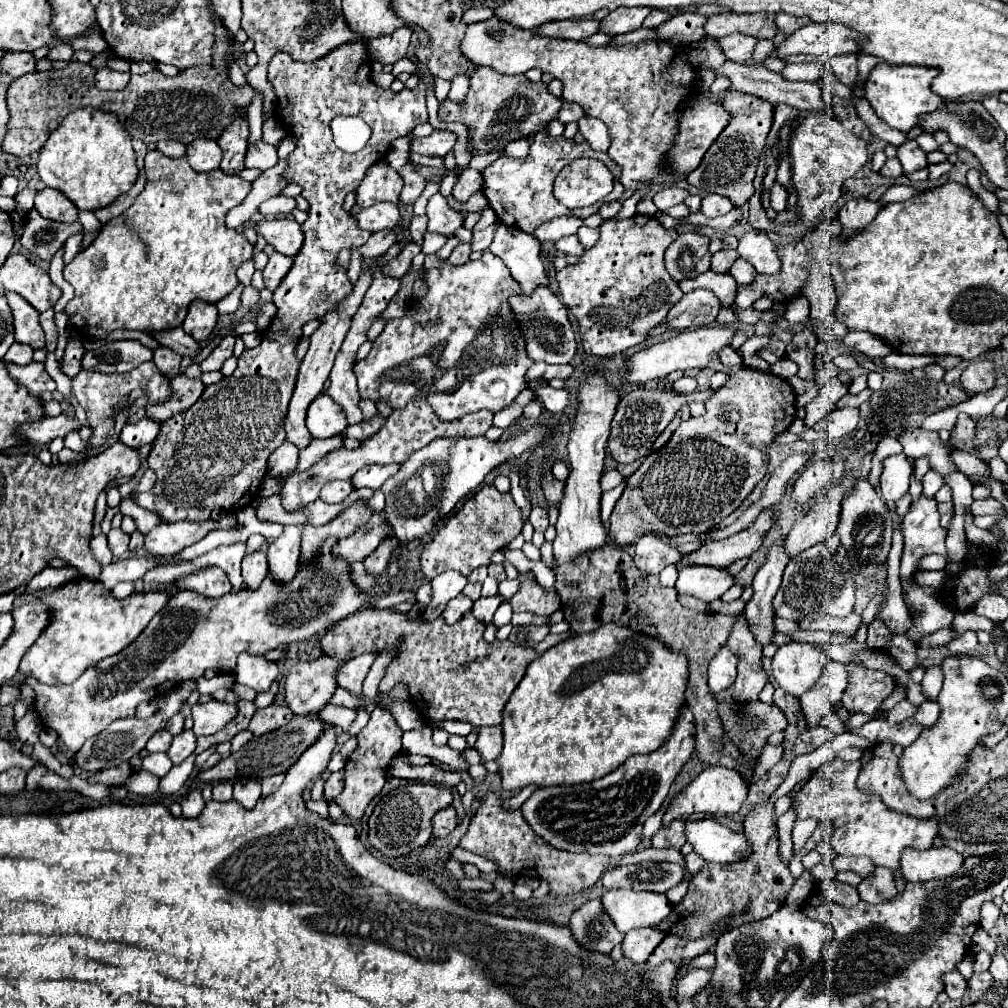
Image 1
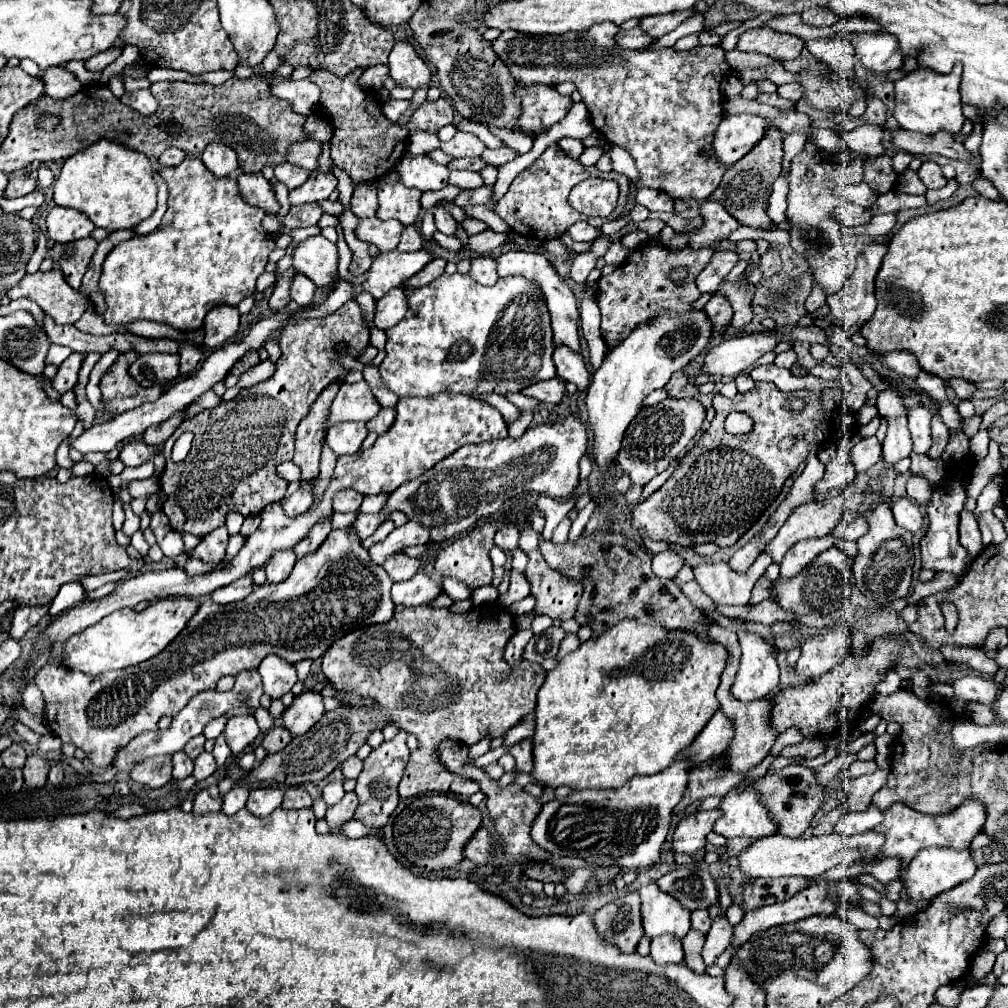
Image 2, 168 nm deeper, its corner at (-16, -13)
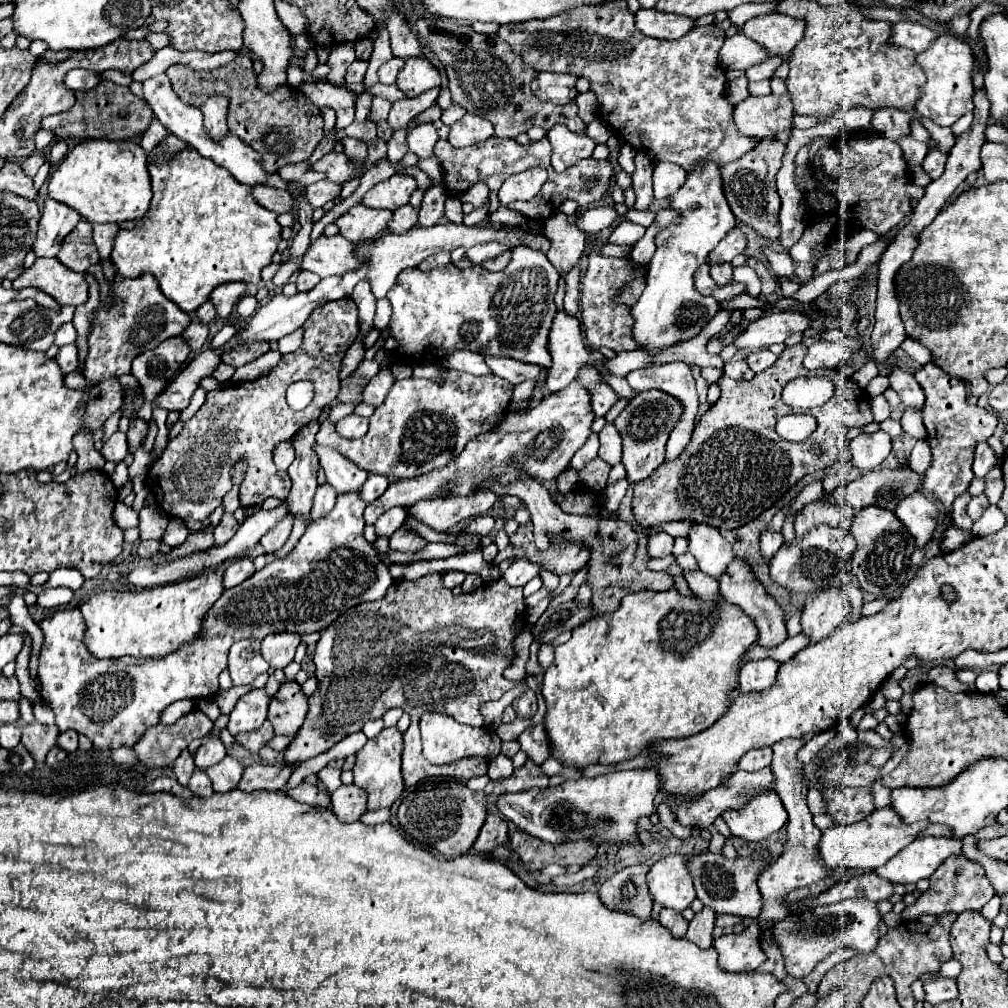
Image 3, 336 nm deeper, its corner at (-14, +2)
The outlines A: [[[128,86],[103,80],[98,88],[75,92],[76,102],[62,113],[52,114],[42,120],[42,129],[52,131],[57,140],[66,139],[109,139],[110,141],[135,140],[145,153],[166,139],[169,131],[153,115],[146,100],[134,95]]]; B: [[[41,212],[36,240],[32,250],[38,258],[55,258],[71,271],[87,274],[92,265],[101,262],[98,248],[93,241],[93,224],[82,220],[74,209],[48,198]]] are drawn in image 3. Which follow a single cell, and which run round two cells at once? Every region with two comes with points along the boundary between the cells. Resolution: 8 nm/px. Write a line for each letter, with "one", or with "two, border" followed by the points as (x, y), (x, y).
A: two, border (153, 115), (145, 128), (138, 140)
B: two, border (81, 219), (61, 242), (55, 258)

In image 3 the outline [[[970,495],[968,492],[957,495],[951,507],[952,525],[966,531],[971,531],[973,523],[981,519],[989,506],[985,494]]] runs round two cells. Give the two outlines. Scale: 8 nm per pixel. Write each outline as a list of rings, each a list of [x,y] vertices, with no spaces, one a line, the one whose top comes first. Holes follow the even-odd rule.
[[[968,492],[957,495],[951,507],[952,525],[966,531],[971,531],[971,527],[974,523],[966,511],[968,502],[972,500],[970,495]]]
[[[985,494],[972,497],[972,500],[968,502],[966,511],[968,512],[971,521],[978,521],[983,516],[985,510],[989,506],[988,499]]]

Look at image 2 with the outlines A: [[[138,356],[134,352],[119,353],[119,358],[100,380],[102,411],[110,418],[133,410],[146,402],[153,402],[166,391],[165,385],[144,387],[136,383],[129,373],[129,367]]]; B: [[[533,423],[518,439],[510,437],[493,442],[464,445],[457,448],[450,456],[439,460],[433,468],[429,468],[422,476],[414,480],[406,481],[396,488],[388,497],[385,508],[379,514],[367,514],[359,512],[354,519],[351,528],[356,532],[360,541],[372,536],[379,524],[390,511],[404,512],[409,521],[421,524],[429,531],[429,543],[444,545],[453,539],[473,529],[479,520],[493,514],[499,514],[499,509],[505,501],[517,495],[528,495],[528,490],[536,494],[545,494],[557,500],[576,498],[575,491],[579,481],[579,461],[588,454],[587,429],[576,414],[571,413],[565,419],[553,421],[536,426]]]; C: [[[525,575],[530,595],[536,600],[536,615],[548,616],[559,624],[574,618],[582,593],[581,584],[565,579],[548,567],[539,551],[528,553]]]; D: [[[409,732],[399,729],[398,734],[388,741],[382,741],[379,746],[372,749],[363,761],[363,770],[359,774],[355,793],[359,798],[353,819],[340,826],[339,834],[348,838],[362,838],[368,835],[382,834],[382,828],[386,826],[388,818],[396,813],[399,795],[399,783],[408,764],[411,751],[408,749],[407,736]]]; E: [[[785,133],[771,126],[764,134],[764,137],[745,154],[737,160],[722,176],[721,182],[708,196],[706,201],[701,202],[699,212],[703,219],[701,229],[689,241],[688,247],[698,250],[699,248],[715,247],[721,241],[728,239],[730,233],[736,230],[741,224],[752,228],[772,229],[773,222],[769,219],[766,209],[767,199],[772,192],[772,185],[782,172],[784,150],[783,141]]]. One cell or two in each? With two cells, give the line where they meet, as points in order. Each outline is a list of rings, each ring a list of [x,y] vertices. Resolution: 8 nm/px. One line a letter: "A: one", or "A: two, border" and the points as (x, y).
A: one
B: one
C: one
D: two, border (353, 819), (355, 818), (369, 827), (380, 829)
E: two, border (708, 199), (716, 200), (740, 224)

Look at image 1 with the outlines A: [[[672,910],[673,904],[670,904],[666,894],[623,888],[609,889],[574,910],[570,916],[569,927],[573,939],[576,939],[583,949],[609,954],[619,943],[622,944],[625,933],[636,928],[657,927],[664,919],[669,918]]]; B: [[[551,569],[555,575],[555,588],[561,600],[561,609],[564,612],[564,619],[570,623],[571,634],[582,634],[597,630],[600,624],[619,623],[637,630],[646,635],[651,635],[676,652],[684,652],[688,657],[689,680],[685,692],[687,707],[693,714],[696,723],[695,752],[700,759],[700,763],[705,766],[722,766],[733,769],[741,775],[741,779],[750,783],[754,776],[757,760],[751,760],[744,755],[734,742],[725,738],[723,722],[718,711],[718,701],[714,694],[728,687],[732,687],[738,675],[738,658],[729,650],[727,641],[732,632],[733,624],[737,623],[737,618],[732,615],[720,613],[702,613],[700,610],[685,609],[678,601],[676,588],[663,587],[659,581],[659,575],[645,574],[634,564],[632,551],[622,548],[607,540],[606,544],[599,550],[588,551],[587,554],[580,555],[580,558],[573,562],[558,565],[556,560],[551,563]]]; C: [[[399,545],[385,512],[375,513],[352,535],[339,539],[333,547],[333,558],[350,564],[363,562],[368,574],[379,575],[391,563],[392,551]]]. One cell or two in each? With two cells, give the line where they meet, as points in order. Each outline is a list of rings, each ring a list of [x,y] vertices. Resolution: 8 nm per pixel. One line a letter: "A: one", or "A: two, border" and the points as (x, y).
A: two, border (601, 896), (600, 901), (604, 910), (615, 927), (624, 933)
B: two, border (726, 646), (720, 648), (707, 665), (707, 685), (713, 694)
C: two, border (392, 536), (389, 535), (363, 562)

